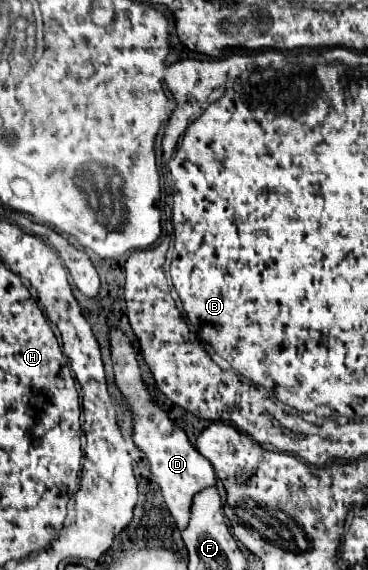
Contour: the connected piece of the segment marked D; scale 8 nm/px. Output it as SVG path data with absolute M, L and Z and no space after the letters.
M111 329L109 337L111 337L111 359L113 359L113 369L115 369L115 383L119 391L125 395L133 411L133 441L147 455L151 473L161 487L165 505L171 511L179 531L183 531L189 523L193 497L207 487L215 487L215 481L217 481L215 471L211 463L189 443L185 431L179 429L173 421L169 421L169 417L151 401L151 395L147 393L147 387L141 381L139 363L137 363L137 357L133 353L129 339L117 329Z

